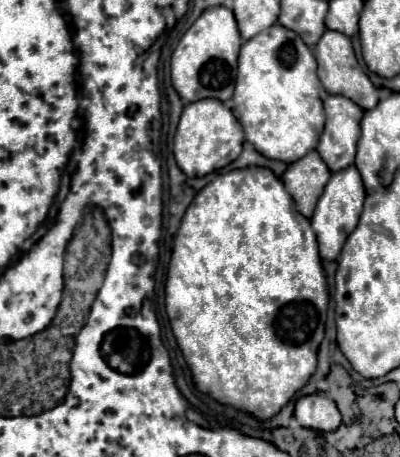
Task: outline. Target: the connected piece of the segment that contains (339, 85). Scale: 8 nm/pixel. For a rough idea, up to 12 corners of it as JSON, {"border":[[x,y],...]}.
{"border":[[325,31],[317,75],[331,95],[365,111],[379,93],[359,67],[349,37]]}

